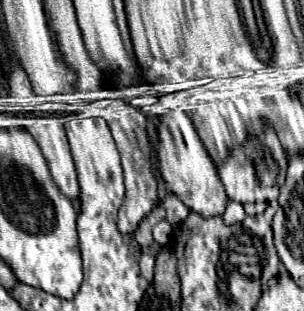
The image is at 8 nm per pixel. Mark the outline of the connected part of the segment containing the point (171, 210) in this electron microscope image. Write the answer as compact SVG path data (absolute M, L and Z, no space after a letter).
M166 194L162 206L166 208L166 220L168 220L172 226L180 224L180 222L190 214L190 210L176 198L176 194Z

